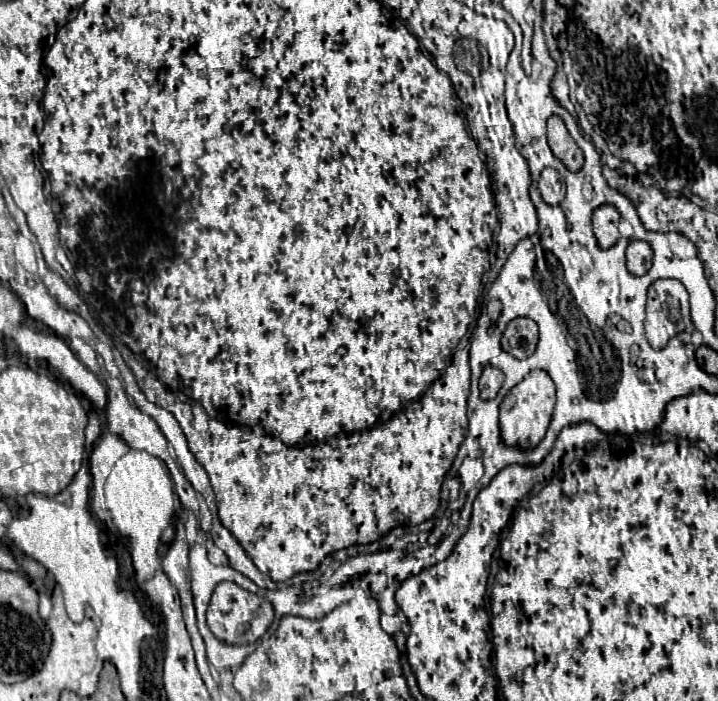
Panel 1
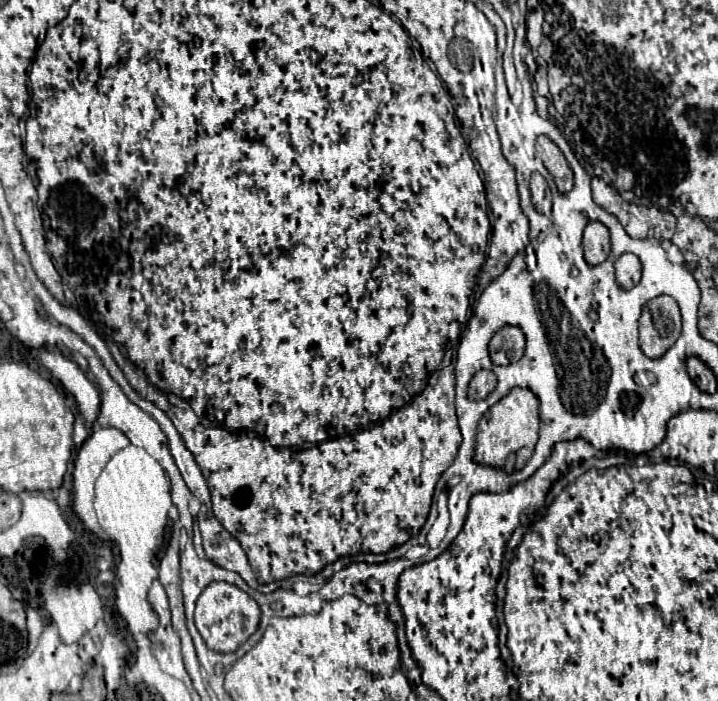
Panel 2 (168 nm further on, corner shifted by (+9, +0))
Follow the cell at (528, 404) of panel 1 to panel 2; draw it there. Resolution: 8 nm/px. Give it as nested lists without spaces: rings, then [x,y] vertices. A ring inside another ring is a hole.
[[[514,387],[506,397],[492,405],[478,425],[478,445],[474,461],[482,465],[494,465],[500,469],[522,469],[532,457],[534,445],[538,441],[538,407],[540,401],[530,389]]]

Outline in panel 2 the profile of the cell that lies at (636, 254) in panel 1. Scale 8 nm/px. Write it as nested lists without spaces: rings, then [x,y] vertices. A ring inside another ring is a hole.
[[[624,253],[614,261],[616,267],[616,281],[624,287],[624,289],[632,289],[632,285],[636,285],[640,281],[640,273],[642,273],[642,263],[634,253]]]

